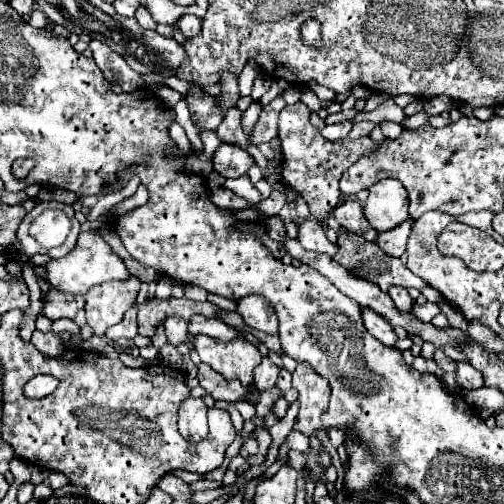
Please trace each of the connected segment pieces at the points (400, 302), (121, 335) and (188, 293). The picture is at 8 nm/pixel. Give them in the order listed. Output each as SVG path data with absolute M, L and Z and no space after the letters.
M389 287L389 291L387 291L389 295L391 295L391 299L395 301L395 305L397 305L397 309L399 311L405 311L405 313L411 313L411 309L413 309L413 299L409 297L409 293L407 293L407 289L403 289L403 287Z
M135 305L125 313L123 321L107 329L107 339L117 341L117 339L135 339L137 335L137 315L135 315Z
M185 284L185 297L193 301L206 301L207 291L192 284Z

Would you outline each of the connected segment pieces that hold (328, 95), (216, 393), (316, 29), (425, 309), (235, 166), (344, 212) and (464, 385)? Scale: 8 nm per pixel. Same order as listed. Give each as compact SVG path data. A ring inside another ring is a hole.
M311 81L311 83L309 83L309 89L313 89L313 93L315 93L315 95L317 95L321 101L327 101L327 103L329 103L329 101L333 101L333 97L336 96L336 93L333 91L333 89L321 87L321 85L317 85L315 81Z
M205 363L199 365L197 379L201 387L215 399L215 401L227 401L227 403L237 403L237 401L247 401L251 391L255 387L243 387L237 379L235 381L225 381L217 371L207 367Z
M307 21L301 29L301 35L303 35L303 41L311 47L319 47L321 45L321 25L317 21Z
M415 303L415 311L413 311L413 315L419 319L419 321L431 321L435 315L439 315L441 313L441 309L439 309L439 305L437 303L425 303L425 305L417 305Z
M221 143L211 161L213 161L213 169L229 179L245 175L247 169L253 165L253 157L245 149L229 143Z
M345 199L339 207L335 207L333 211L333 217L341 223L341 227L349 229L351 233L357 233L357 235L363 235L367 237L367 241L375 241L377 239L377 231L367 223L365 215L363 215L363 207L357 199Z
M457 361L457 371L455 371L455 381L461 389L475 389L483 387L483 375L471 367L467 361Z

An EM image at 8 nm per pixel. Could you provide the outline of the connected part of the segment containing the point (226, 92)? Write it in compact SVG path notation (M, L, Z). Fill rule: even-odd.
M223 71L219 83L221 83L219 95L209 95L199 85L193 85L185 95L197 131L215 131L221 125L227 109L233 107L239 99L237 75L231 75L231 71Z

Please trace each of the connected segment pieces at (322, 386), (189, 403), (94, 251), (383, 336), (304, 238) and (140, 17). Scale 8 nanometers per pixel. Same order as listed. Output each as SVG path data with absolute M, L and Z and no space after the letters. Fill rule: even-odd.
M299 363L293 373L293 387L299 391L299 413L293 429L301 431L307 437L315 437L317 431L325 431L321 415L327 411L329 405L329 383L323 377L315 375L311 367Z
M189 397L179 409L179 433L189 441L197 443L207 437L207 407L203 399Z
M85 231L79 233L77 245L75 249L65 255L63 259L55 259L51 263L45 265L47 267L47 277L51 287L69 291L69 293L81 293L85 295L91 287L105 283L105 281L113 281L113 279L127 279L129 271L125 267L125 263L113 253L113 249L103 241L103 237L99 235L99 231Z
M361 307L361 315L363 315L363 325L365 325L365 329L367 329L375 339L379 339L383 345L389 345L389 347L395 345L397 335L393 333L393 327L391 327L379 313L375 313L373 309Z
M305 221L299 225L299 243L309 251L327 253L331 257L337 253L337 245L327 239L325 229L317 221Z
M139 7L139 9L135 11L135 19L139 21L139 25L141 25L143 29L155 29L155 27L157 27L157 23L151 19L151 15L149 15L149 11L145 11L145 7Z

